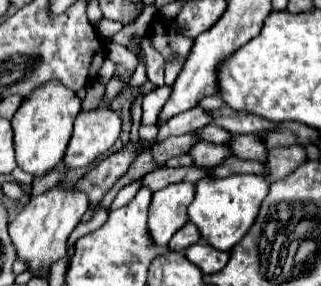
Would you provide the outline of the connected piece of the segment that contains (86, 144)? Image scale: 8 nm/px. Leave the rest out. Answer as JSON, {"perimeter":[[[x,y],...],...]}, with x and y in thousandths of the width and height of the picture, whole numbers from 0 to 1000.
{"perimeter":[[[346,381],[252,388],[234,416],[234,451],[209,507],[196,577],[209,591],[271,584],[302,549],[333,535],[377,465],[377,409]]]}

